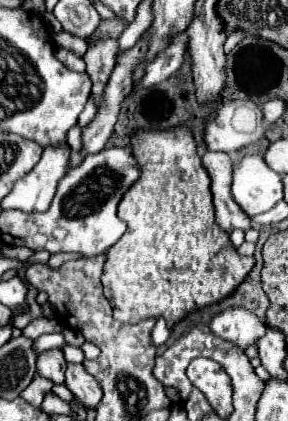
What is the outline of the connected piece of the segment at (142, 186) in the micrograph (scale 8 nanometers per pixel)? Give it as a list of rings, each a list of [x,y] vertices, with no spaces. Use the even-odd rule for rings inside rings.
[[[178,127],[178,129],[170,129],[170,131],[146,131],[146,133],[136,133],[132,137],[132,151],[138,159],[138,163],[142,165],[142,175],[140,179],[132,185],[132,189],[128,189],[128,193],[122,197],[120,205],[118,205],[118,217],[128,225],[128,231],[124,233],[124,237],[120,237],[120,241],[116,245],[112,245],[112,249],[108,249],[106,253],[106,263],[104,263],[104,273],[102,273],[102,285],[104,285],[104,293],[114,309],[114,317],[116,321],[122,321],[122,323],[128,323],[128,325],[134,325],[134,323],[140,323],[144,319],[158,319],[158,317],[164,317],[166,323],[168,323],[168,329],[172,329],[178,321],[182,321],[186,315],[194,313],[194,311],[200,311],[208,305],[214,305],[214,303],[220,303],[222,299],[230,297],[238,285],[248,277],[248,273],[252,271],[254,267],[254,257],[242,257],[238,255],[238,251],[232,247],[232,243],[228,241],[228,233],[222,231],[216,221],[214,221],[214,205],[212,205],[212,193],[210,193],[210,177],[206,173],[206,169],[202,167],[200,163],[200,157],[196,153],[196,141],[194,137],[190,135],[190,131],[184,127]]]

